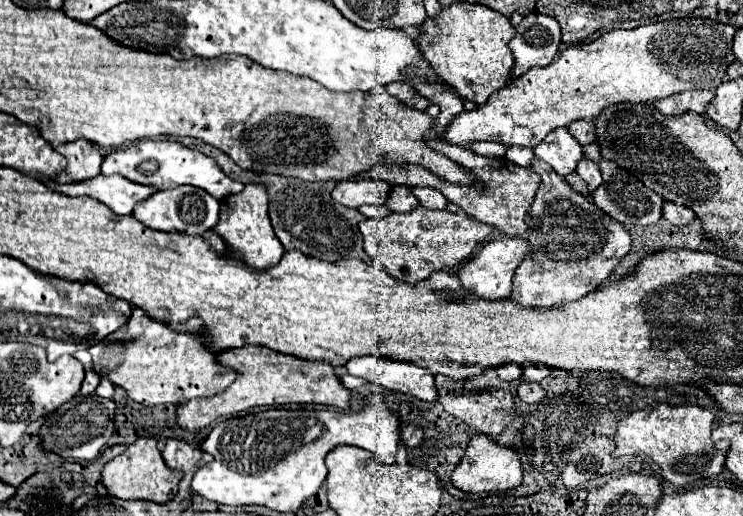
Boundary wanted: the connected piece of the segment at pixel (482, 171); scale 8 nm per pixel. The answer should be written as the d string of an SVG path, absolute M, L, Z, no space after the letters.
M426 138L426 144L430 148L434 148L436 152L444 154L446 158L454 160L456 164L468 168L478 180L480 186L460 186L460 184L450 184L442 178L436 178L434 174L430 174L426 168L422 166L374 166L370 172L366 172L366 178L380 178L386 180L390 184L404 184L404 186L430 186L440 190L450 202L458 204L466 214L470 214L472 218L490 224L498 230L502 230L508 236L524 236L528 232L528 224L526 224L526 214L534 202L534 194L536 188L540 184L538 174L534 174L530 168L522 168L514 162L510 162L508 158L486 158L486 156L478 156L470 150L464 150L460 146L442 142L438 138Z

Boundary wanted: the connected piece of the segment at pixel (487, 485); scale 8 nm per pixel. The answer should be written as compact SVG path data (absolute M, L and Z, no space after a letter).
M474 434L472 440L468 442L468 448L466 448L460 464L452 472L452 484L458 490L471 494L503 492L522 484L522 464L510 448L500 446L498 442L490 440L486 434Z

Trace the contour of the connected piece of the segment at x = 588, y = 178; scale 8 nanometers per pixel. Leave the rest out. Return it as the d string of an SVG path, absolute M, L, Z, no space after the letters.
M582 156L582 158L578 160L576 172L578 172L578 174L580 174L580 178L588 184L588 188L590 188L590 190L598 188L598 186L600 186L600 182L602 182L602 176L600 176L598 164L596 164L596 162L592 162L592 160L590 160L590 158L586 158L586 156Z

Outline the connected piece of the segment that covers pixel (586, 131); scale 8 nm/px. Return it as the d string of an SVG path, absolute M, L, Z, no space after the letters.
M576 120L568 126L568 132L582 144L590 144L596 140L596 128L594 128L594 120Z

